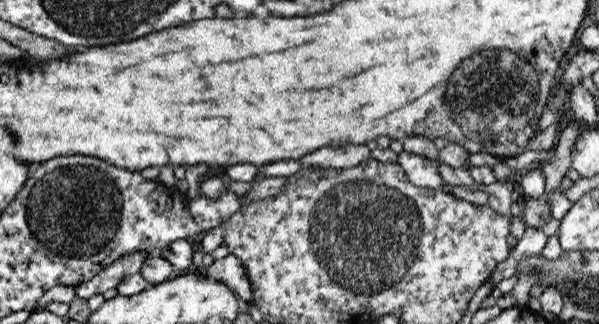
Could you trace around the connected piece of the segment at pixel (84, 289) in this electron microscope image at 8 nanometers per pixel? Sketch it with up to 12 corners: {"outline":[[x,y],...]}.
{"outline":[[148,251],[126,253],[74,287],[90,298],[140,273]]}

